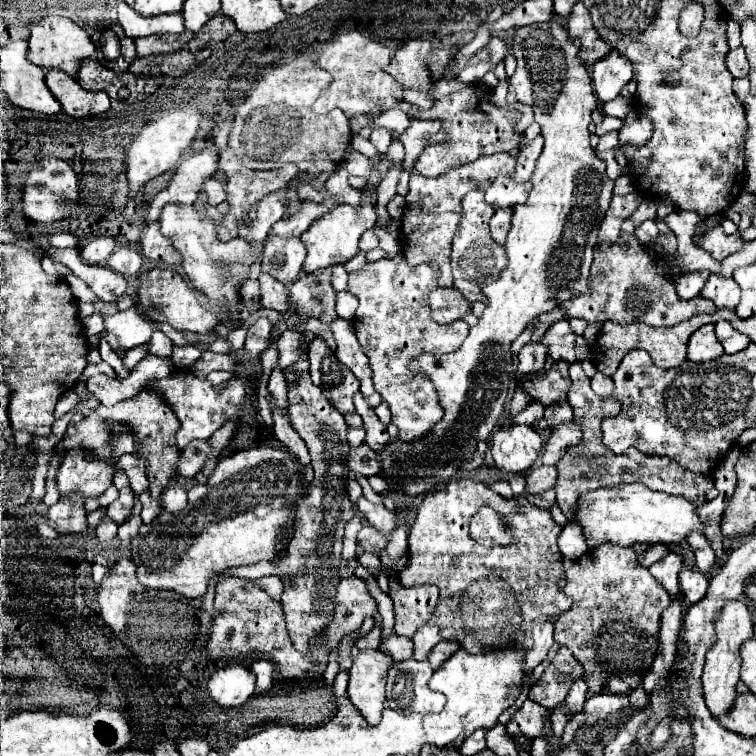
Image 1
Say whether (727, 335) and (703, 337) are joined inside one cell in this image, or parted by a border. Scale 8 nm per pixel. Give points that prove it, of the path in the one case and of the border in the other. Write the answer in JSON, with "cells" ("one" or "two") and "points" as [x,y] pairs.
{"cells":"two","points":[[714,325],[716,336],[718,337],[718,340],[722,343],[725,353]]}

